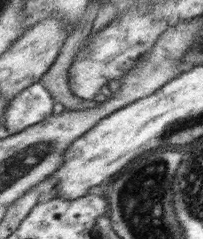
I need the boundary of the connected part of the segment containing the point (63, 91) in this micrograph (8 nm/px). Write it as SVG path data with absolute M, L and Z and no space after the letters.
M89 23L83 27L75 28L75 31L63 41L63 45L58 49L56 58L49 69L39 79L39 82L51 94L54 102L61 104L66 110L85 111L85 109L94 109L99 106L99 98L81 99L81 97L73 95L68 88L68 67L73 62L73 55L81 47L90 31L91 25Z

